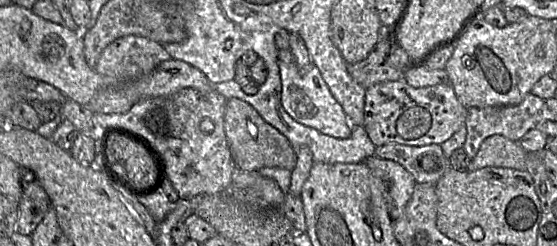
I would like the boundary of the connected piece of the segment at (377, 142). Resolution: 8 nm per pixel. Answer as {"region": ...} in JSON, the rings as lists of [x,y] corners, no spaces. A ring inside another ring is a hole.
{"region":[[[400,78],[396,81],[380,82],[366,89],[363,127],[376,147],[388,143],[409,146],[441,144],[465,123],[466,114],[467,108],[459,102],[450,84],[414,88],[407,84],[403,78]]]}

